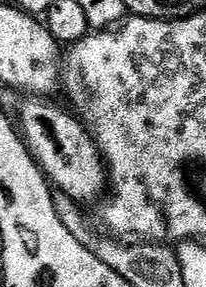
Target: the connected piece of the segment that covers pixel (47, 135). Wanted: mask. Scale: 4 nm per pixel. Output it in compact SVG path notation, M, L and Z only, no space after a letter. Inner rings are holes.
M29 97L24 101L26 103L21 107L19 131L46 179L57 191L67 193L67 197L76 203L88 205L97 198L100 200L107 191L107 164L89 128L64 106L61 108L49 103L53 101L41 97Z

